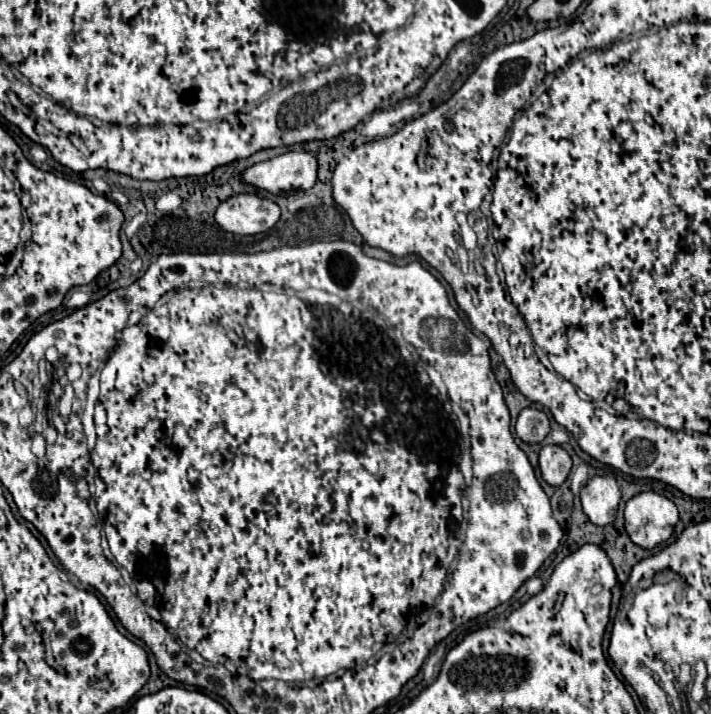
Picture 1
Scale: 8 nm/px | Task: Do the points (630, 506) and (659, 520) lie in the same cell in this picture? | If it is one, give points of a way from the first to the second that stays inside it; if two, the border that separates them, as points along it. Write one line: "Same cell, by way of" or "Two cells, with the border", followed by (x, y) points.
Same cell, by way of (647, 506)

